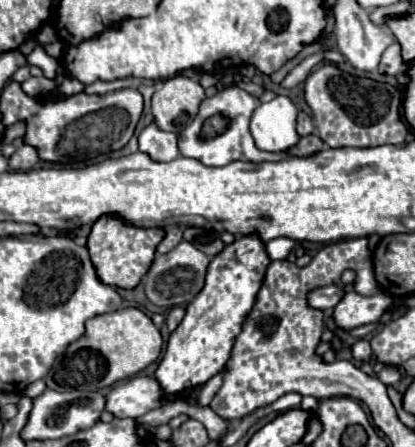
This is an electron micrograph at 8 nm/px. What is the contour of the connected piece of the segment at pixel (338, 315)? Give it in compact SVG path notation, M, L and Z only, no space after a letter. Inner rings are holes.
M346 290L344 298L334 306L332 318L336 328L350 332L358 326L378 322L390 304L392 304L392 298L388 294L362 296L354 290Z

